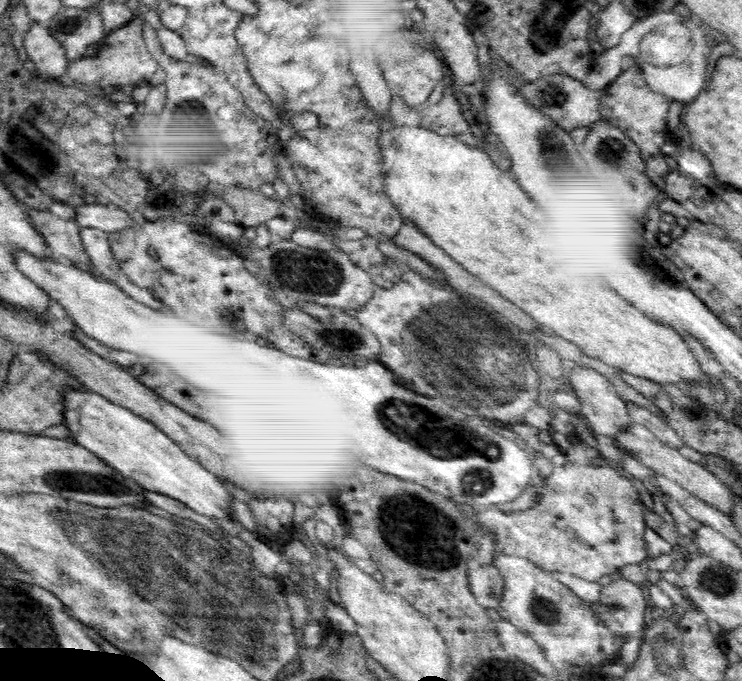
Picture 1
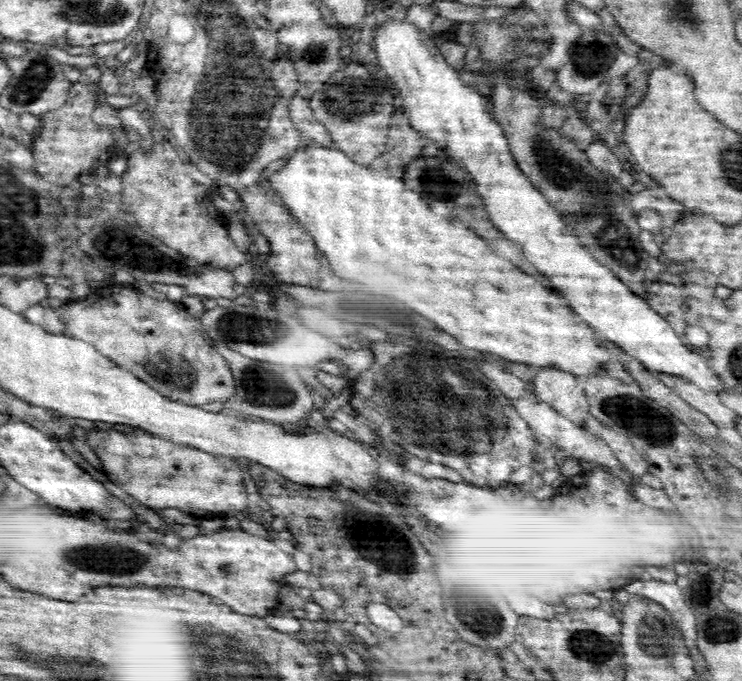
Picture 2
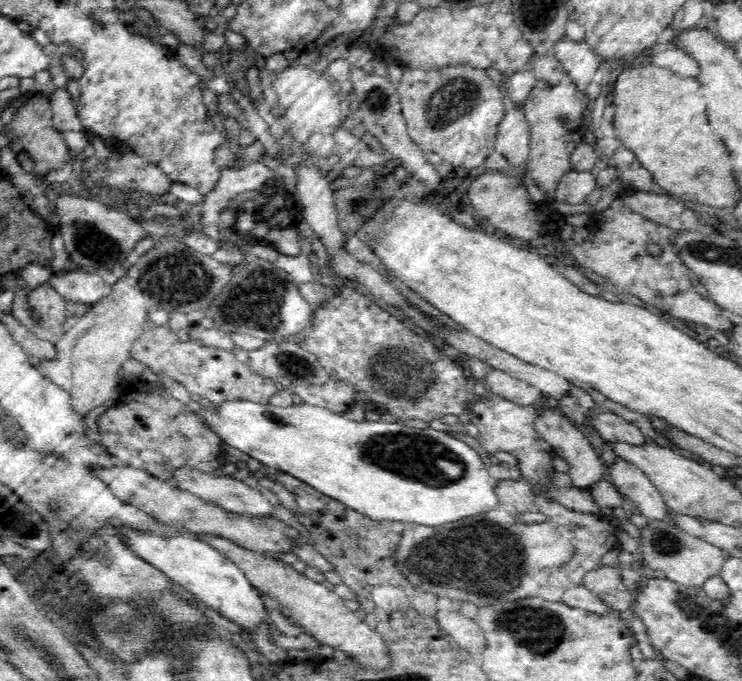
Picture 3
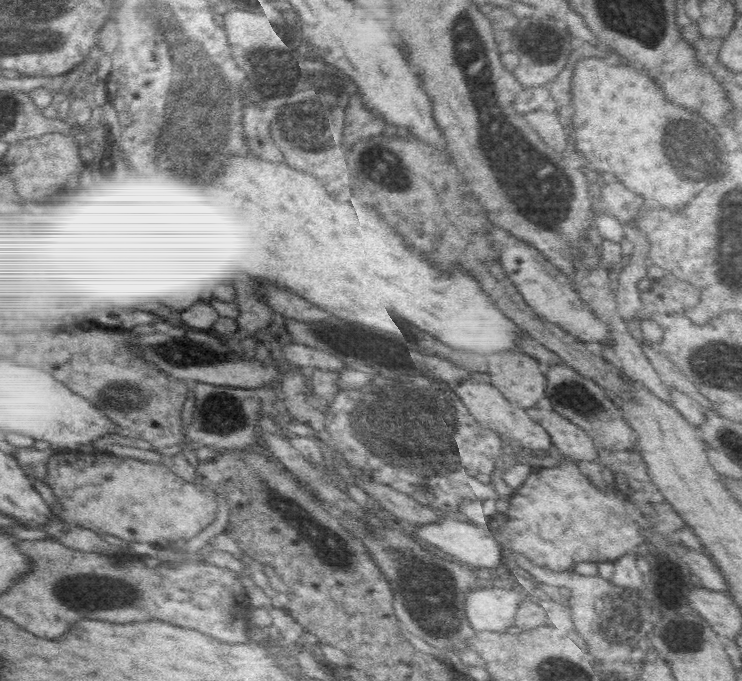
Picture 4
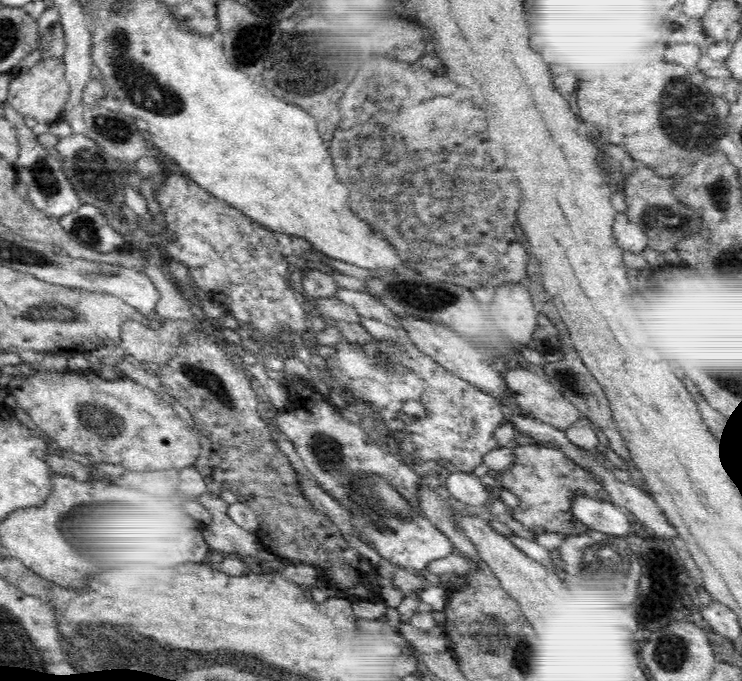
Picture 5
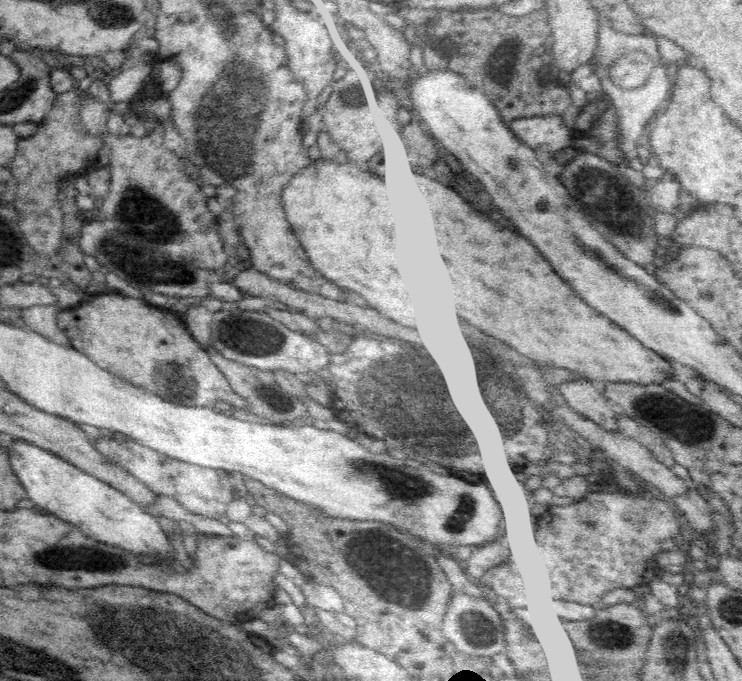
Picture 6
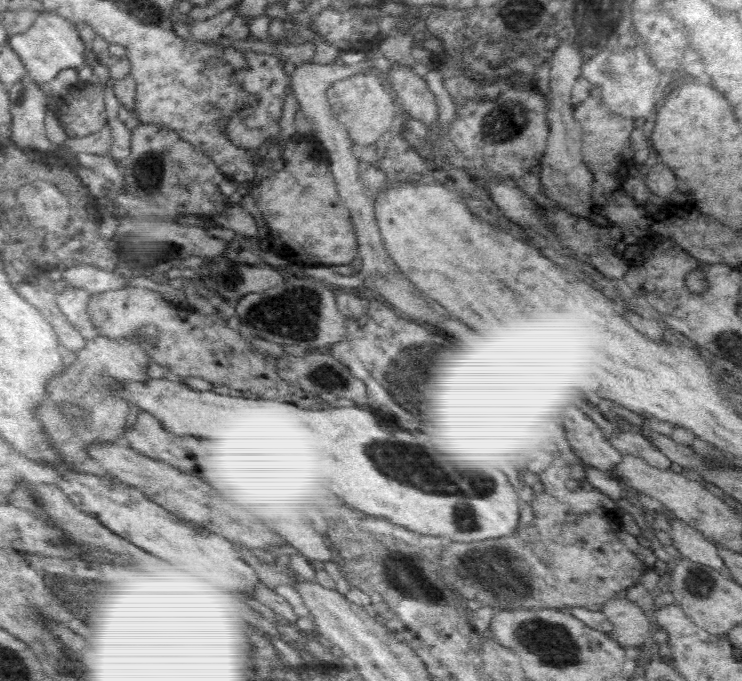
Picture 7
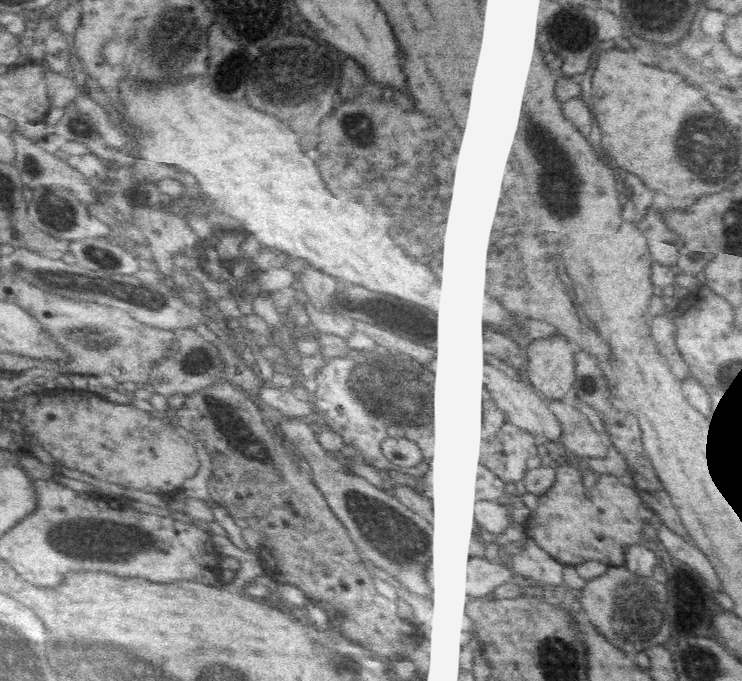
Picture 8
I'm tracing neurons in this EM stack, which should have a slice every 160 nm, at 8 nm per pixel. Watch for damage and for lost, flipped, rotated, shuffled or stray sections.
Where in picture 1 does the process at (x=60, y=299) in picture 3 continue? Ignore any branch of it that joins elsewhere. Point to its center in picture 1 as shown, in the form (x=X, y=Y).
(x=96, y=242)

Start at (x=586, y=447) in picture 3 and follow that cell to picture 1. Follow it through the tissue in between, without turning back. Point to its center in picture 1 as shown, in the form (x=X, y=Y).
(x=605, y=410)

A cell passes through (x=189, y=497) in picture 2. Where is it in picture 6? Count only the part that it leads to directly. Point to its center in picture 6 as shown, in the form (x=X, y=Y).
(x=208, y=491)

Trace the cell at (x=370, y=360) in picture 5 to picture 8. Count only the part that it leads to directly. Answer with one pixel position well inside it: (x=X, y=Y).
(x=367, y=395)

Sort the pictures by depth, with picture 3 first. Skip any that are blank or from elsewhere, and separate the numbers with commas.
3, 7, 1, 6, 2, 4, 8, 5

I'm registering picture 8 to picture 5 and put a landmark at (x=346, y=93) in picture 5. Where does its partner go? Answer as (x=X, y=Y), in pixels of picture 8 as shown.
(x=323, y=114)

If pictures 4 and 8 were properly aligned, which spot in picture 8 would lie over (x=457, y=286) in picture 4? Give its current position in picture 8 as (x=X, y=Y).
(x=503, y=279)

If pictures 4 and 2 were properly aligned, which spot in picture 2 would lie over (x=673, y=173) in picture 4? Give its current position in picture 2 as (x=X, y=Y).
(x=720, y=183)

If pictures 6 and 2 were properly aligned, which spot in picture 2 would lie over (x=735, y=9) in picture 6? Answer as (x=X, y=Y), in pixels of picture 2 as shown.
(x=720, y=11)

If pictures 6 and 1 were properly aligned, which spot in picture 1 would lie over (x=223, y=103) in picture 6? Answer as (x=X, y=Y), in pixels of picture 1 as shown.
(x=275, y=46)

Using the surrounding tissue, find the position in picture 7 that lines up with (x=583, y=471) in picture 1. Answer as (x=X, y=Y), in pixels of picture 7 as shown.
(x=568, y=500)

